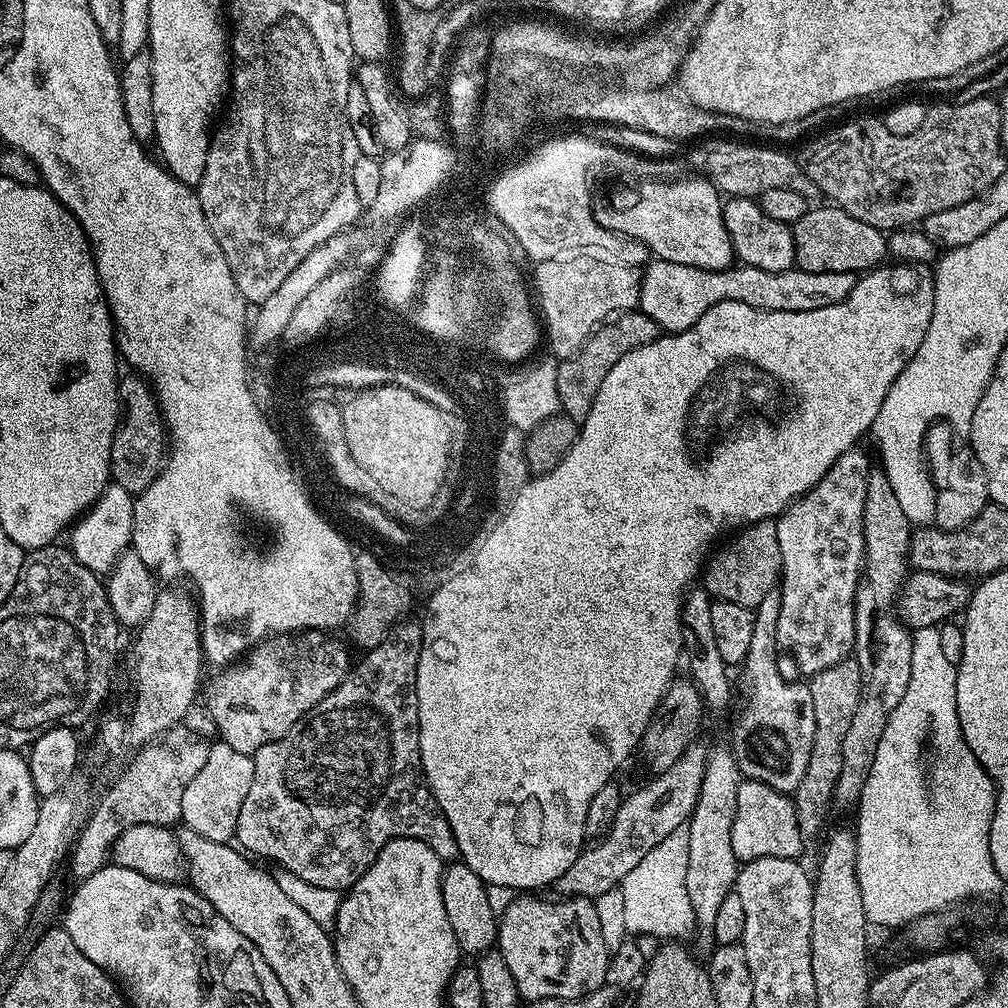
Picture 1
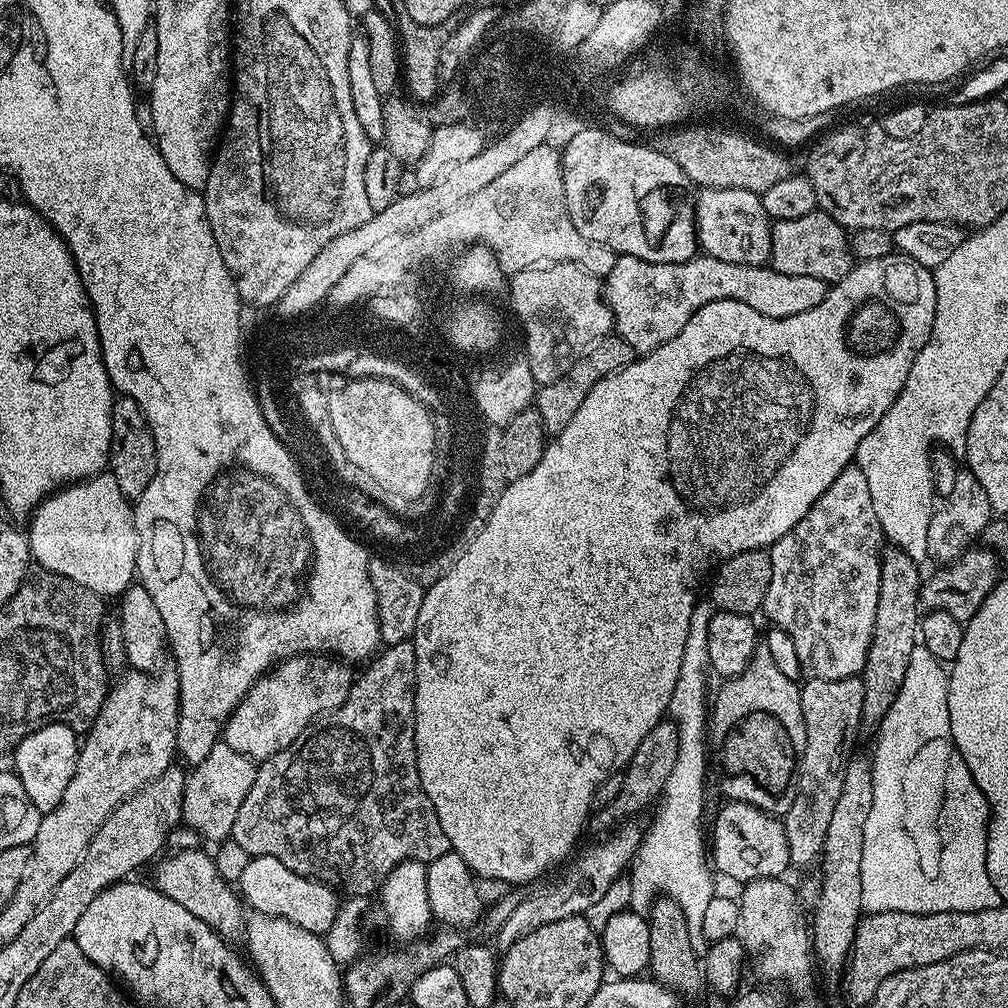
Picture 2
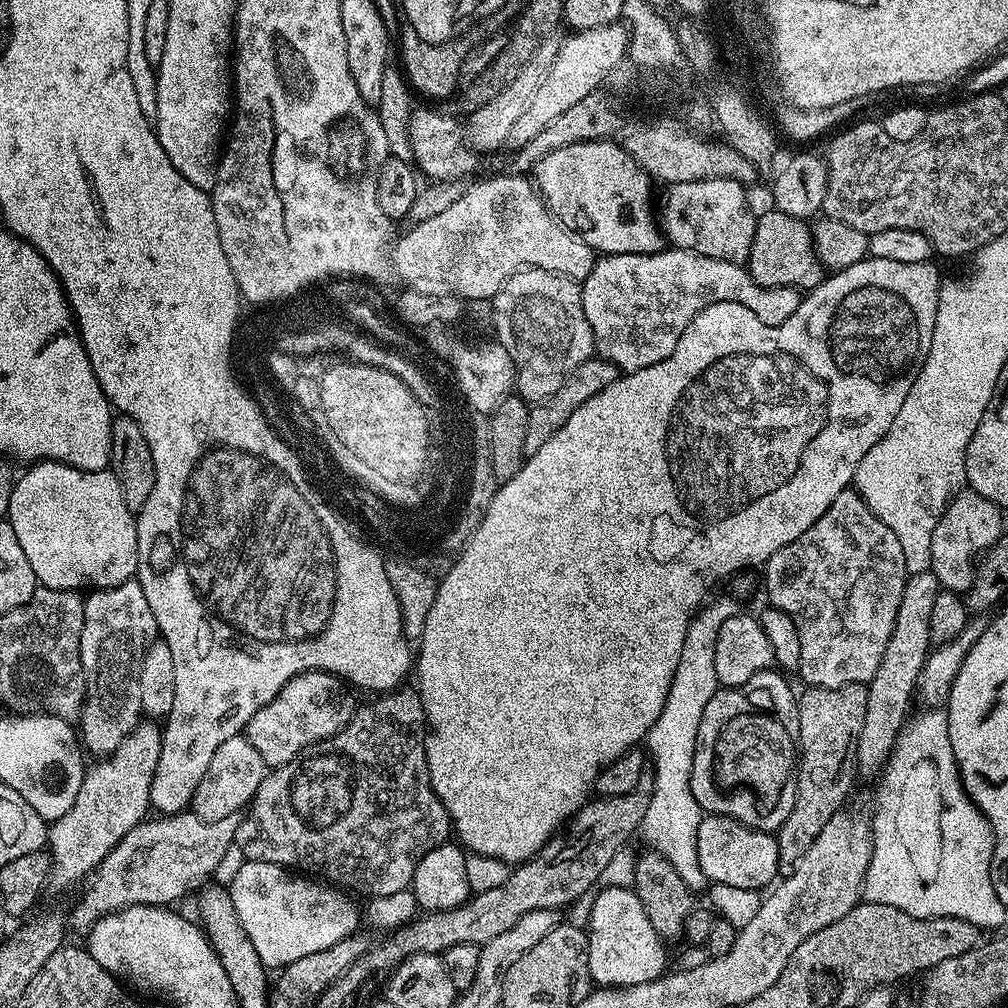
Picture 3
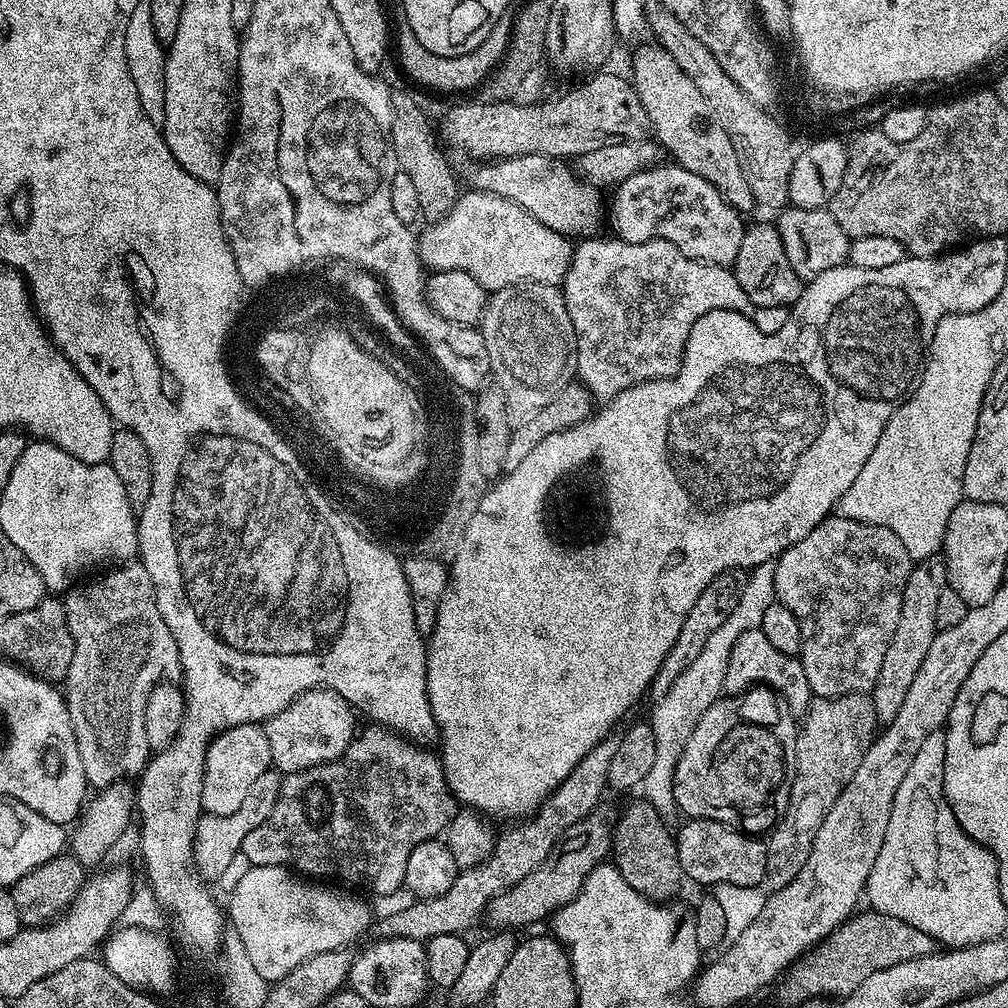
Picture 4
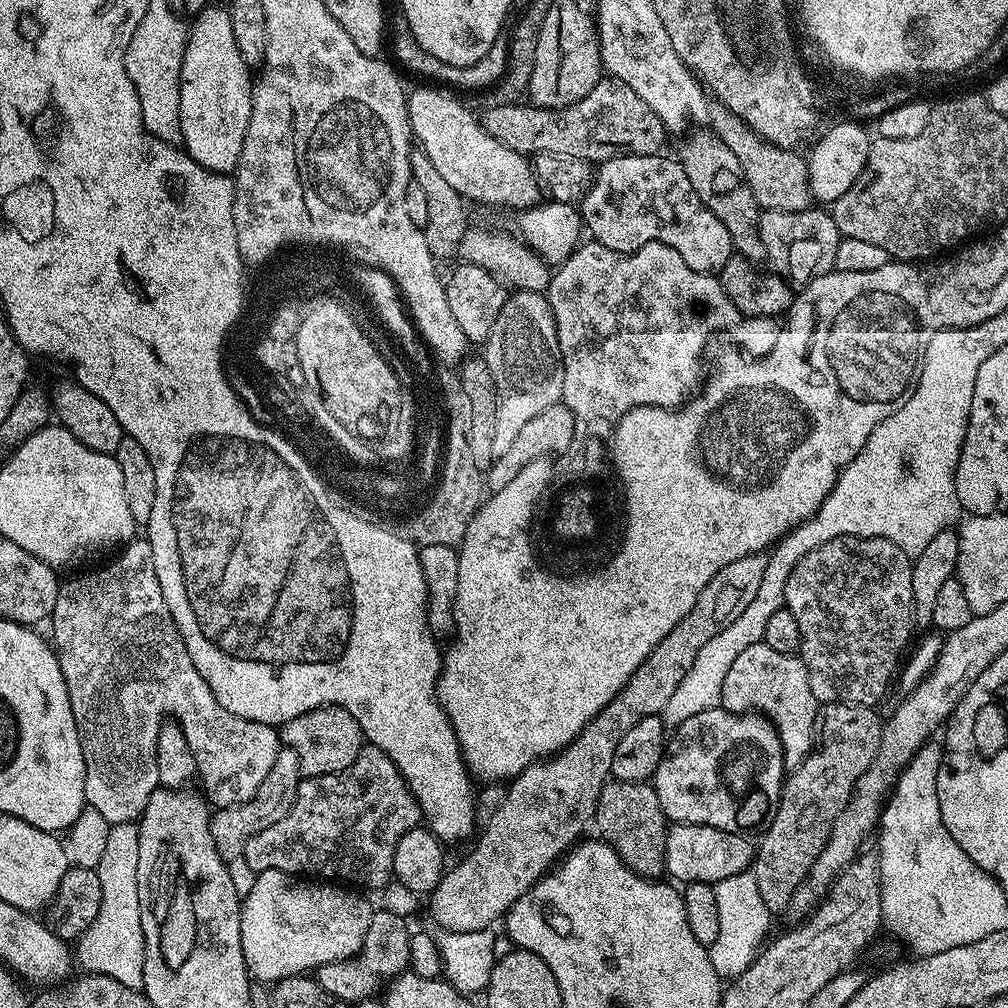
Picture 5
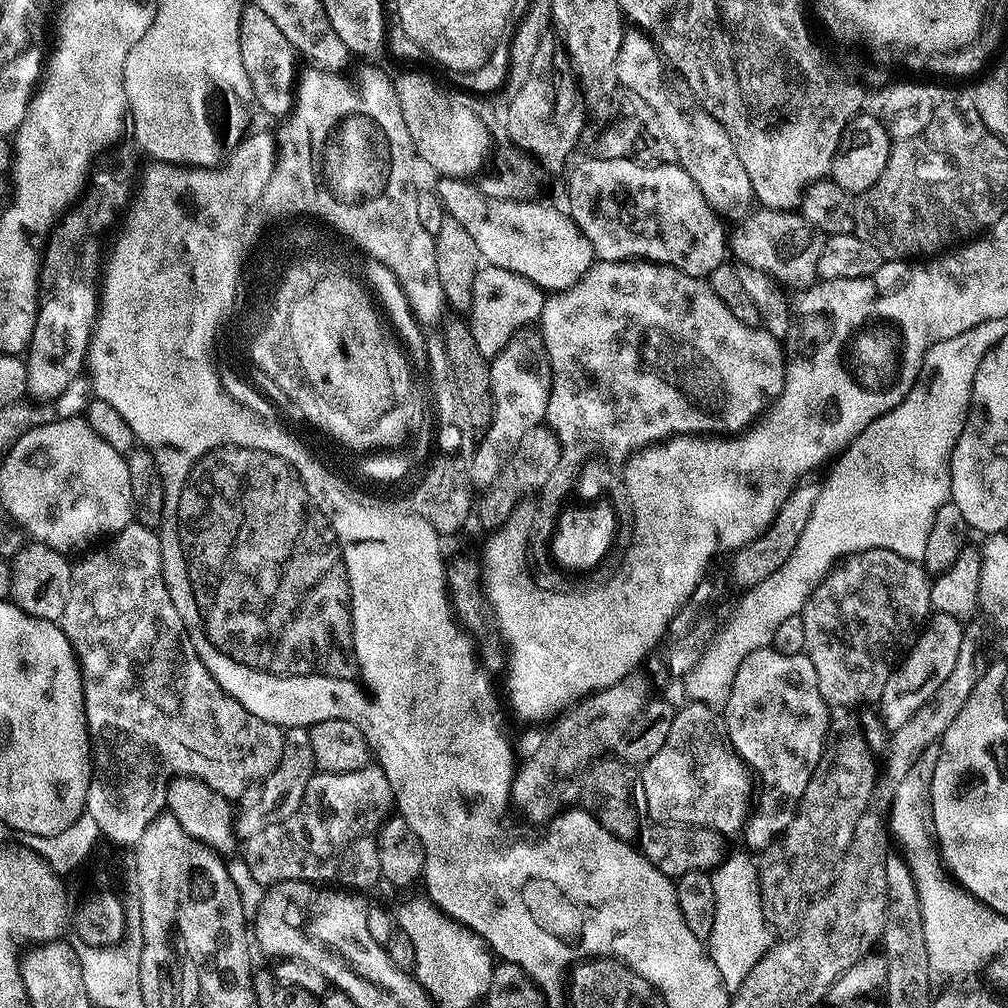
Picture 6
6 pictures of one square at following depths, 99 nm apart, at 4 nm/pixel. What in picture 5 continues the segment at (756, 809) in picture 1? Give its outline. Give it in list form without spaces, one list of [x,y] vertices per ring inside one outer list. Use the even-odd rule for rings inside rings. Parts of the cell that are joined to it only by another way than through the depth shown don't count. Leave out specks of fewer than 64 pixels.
[[[673,823],[666,831],[664,843],[664,870],[674,879],[680,880],[681,885],[694,882],[706,882],[715,885],[722,882],[722,878],[734,878],[734,874],[742,874],[753,867],[756,850],[753,841],[747,835],[738,832],[718,830],[714,826],[702,826],[701,824],[677,824]]]

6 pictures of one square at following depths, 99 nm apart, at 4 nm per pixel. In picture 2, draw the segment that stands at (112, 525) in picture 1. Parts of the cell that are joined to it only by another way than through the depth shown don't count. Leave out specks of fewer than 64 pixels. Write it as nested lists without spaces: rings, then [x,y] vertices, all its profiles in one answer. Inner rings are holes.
[[[111,474],[91,476],[45,496],[27,524],[31,559],[35,563],[37,560],[43,571],[57,572],[105,598],[123,596],[137,579],[138,530],[134,508],[118,490],[118,482]]]

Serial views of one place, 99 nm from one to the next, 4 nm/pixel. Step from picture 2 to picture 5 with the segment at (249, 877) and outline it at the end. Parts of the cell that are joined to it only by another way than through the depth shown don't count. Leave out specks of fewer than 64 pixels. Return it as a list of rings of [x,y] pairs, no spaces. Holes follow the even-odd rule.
[[[280,870],[257,873],[254,886],[250,894],[243,897],[240,908],[243,958],[249,975],[255,981],[275,984],[286,977],[303,975],[322,965],[348,960],[359,953],[374,911],[374,906],[362,895],[340,884],[317,882]]]

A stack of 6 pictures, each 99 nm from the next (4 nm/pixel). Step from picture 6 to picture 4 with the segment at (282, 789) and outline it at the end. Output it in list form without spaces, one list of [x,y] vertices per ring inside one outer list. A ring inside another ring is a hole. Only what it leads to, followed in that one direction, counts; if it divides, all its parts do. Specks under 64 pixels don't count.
[[[275,770],[264,772],[258,777],[258,782],[250,789],[250,794],[246,794],[246,802],[234,810],[234,814],[219,816],[218,814],[201,815],[198,826],[194,829],[196,837],[194,838],[194,854],[192,859],[196,862],[196,868],[200,875],[209,882],[219,881],[220,876],[234,859],[234,854],[240,852],[242,842],[246,842],[246,837],[250,835],[250,830],[258,830],[266,818],[270,818],[270,810],[278,802],[280,793],[281,773]]]

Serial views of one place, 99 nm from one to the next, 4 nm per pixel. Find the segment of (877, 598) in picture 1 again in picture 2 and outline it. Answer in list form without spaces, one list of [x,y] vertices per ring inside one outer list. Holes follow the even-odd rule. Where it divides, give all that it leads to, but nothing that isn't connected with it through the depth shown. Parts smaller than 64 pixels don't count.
[[[895,546],[885,547],[881,558],[882,582],[878,592],[878,614],[874,618],[874,634],[868,651],[868,661],[862,673],[864,681],[864,697],[862,698],[863,723],[879,725],[884,715],[890,710],[898,690],[902,686],[902,678],[906,674],[906,666],[910,662],[910,654],[918,646],[918,611],[916,604],[921,603],[922,587],[921,569]]]

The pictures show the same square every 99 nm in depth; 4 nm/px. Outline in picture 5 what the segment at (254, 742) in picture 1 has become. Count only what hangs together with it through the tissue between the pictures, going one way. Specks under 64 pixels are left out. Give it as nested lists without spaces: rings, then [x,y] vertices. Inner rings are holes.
[[[335,706],[315,708],[306,714],[298,714],[298,718],[290,718],[279,729],[278,735],[283,747],[294,750],[298,754],[300,771],[305,777],[325,776],[346,770],[358,758],[366,741],[358,722],[349,712]]]

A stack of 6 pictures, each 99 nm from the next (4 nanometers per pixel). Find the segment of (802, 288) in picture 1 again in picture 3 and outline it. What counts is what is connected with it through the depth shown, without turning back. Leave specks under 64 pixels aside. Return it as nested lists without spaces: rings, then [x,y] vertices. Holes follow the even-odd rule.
[[[675,246],[650,254],[601,255],[588,277],[580,284],[580,297],[599,359],[609,360],[624,374],[637,372],[670,358],[670,354],[674,354],[674,346],[678,346],[682,330],[686,330],[686,326],[690,326],[692,319],[706,306],[714,306],[718,302],[738,302],[754,310],[754,314],[758,314],[758,322],[766,322],[766,326],[778,326],[786,322],[794,310],[798,310],[802,299],[801,293],[794,288],[767,288],[756,284],[745,265],[706,258],[697,252],[688,252]]]

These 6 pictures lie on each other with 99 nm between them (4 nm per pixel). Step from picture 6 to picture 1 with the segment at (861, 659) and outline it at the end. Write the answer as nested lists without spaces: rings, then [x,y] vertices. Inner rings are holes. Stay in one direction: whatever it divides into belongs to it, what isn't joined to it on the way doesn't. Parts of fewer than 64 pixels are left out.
[[[857,446],[846,450],[830,470],[809,490],[805,496],[798,497],[788,508],[784,509],[779,516],[775,517],[774,523],[776,533],[778,534],[778,550],[780,551],[780,579],[778,589],[781,594],[781,610],[778,617],[777,642],[785,653],[791,655],[801,673],[810,678],[815,672],[826,670],[838,662],[849,659],[853,655],[856,646],[856,635],[854,634],[854,610],[856,609],[856,587],[860,584],[860,574],[864,571],[864,507],[866,506],[866,482],[870,465],[868,465],[868,456],[862,450],[863,447]]]

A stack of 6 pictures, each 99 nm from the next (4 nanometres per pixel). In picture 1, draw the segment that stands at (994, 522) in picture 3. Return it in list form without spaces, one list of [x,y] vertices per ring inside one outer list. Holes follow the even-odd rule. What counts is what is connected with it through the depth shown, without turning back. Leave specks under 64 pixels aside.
[[[943,422],[932,424],[924,436],[924,455],[928,470],[932,473],[932,485],[936,488],[934,524],[943,532],[953,532],[974,522],[974,518],[978,518],[978,514],[982,514],[982,510],[990,503],[982,462],[978,462],[971,443],[956,444],[956,440],[957,433]]]

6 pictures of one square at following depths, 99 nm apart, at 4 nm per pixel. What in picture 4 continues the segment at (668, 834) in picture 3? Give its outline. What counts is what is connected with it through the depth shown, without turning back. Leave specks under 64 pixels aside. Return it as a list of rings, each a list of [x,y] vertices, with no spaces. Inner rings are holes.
[[[775,563],[759,564],[748,572],[748,581],[742,590],[742,598],[738,598],[738,606],[730,610],[730,618],[706,638],[706,646],[682,674],[678,674],[678,682],[666,690],[666,694],[655,701],[652,708],[650,723],[654,730],[654,746],[658,746],[658,754],[654,754],[654,766],[650,774],[646,774],[642,785],[643,799],[653,804],[665,818],[677,815],[678,809],[674,798],[674,770],[678,766],[678,758],[682,758],[682,750],[686,742],[690,742],[690,734],[694,734],[694,726],[710,710],[714,701],[721,699],[724,692],[724,679],[726,678],[726,662],[730,662],[730,650],[746,630],[759,628],[762,614],[772,603],[777,601],[774,590]]]

